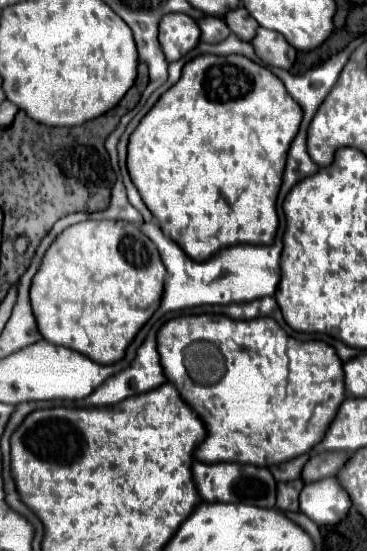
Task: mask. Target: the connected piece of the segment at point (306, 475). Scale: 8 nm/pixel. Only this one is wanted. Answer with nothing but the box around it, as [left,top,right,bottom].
[301,452,349,484]

